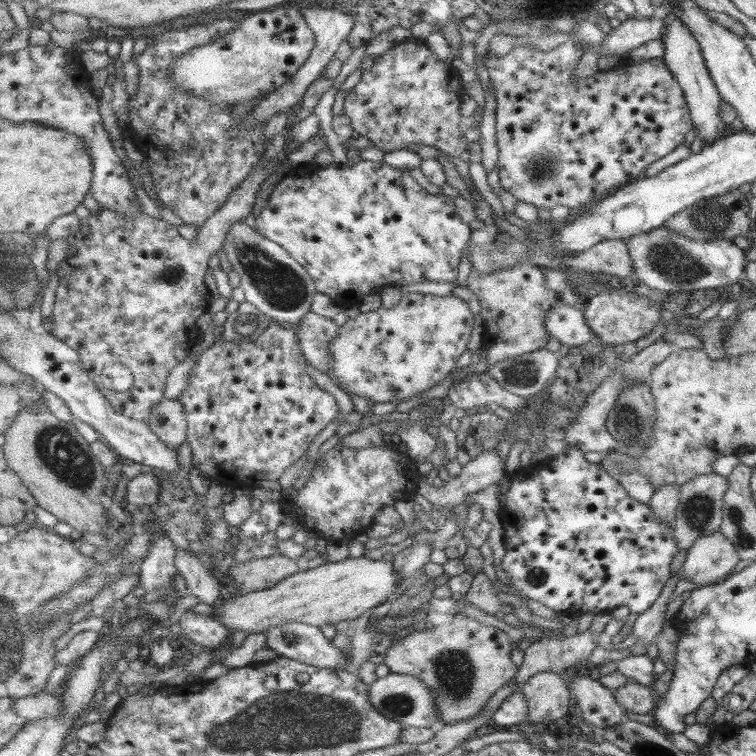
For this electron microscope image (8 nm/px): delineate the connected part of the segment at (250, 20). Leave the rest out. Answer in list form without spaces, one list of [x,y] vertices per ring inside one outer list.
[[[287,5],[249,13],[240,20],[240,26],[229,34],[218,36],[205,46],[196,46],[176,58],[172,79],[184,92],[207,99],[210,103],[237,104],[257,96],[274,93],[306,64],[316,45],[314,31],[302,16],[302,10]]]

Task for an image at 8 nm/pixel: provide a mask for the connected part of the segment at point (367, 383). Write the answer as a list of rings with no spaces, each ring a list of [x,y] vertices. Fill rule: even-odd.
[[[414,291],[403,296],[393,309],[382,308],[369,313],[360,313],[340,326],[338,336],[331,341],[330,353],[334,364],[327,376],[341,386],[347,394],[355,393],[371,399],[375,404],[391,400],[407,400],[417,392],[423,392],[441,384],[453,372],[457,360],[465,354],[471,340],[475,314],[471,308],[454,295],[439,297]]]

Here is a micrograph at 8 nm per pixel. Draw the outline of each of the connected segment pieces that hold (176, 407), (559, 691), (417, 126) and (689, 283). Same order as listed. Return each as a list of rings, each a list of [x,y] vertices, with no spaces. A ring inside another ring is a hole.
[[[163,399],[152,410],[148,423],[161,442],[177,450],[188,441],[188,420],[179,399]]]
[[[539,672],[521,692],[529,703],[529,722],[537,725],[555,722],[570,711],[573,695],[564,672]]]
[[[409,37],[385,51],[371,70],[361,75],[360,81],[347,92],[343,109],[351,119],[354,130],[370,139],[384,153],[410,148],[415,142],[434,146],[445,155],[457,158],[469,146],[467,138],[459,130],[459,124],[465,121],[461,116],[461,96],[464,94],[461,88],[461,78],[452,65],[439,60],[425,40]]]
[[[665,225],[627,240],[634,258],[635,276],[639,282],[660,292],[666,299],[673,293],[687,293],[706,288],[727,288],[744,275],[743,250],[731,241],[705,239],[691,241],[665,229]]]

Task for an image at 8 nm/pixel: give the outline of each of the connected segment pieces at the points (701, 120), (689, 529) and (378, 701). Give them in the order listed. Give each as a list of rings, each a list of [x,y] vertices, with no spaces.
[[[664,14],[663,20],[666,24],[664,35],[659,38],[665,46],[663,62],[673,75],[678,85],[682,87],[685,95],[686,105],[689,107],[691,124],[695,127],[696,137],[712,142],[720,137],[724,124],[719,119],[719,93],[709,76],[705,65],[701,47],[697,39],[690,33],[690,30],[676,17],[671,14]]]
[[[717,473],[700,474],[678,487],[679,500],[671,523],[672,537],[679,549],[687,550],[699,536],[707,536],[718,530],[723,506],[723,495],[727,490],[726,477]]]
[[[389,673],[384,678],[379,678],[369,688],[369,698],[375,710],[379,710],[385,718],[394,719],[405,727],[431,727],[441,725],[441,716],[437,714],[435,698],[425,682],[415,676]]]

